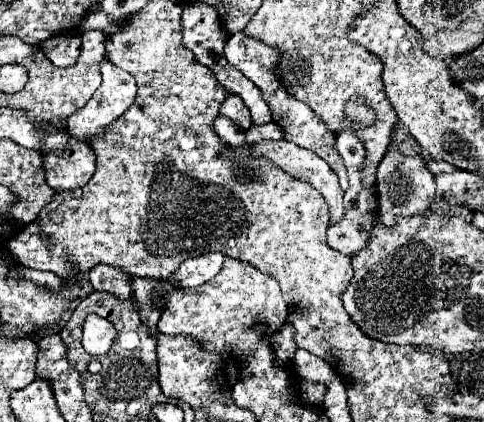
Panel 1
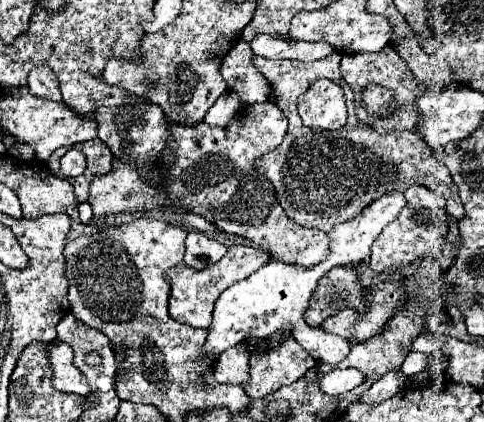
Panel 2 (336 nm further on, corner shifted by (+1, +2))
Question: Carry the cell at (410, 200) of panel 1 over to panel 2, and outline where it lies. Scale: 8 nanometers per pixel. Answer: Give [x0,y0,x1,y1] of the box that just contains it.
[369,185,449,273]

